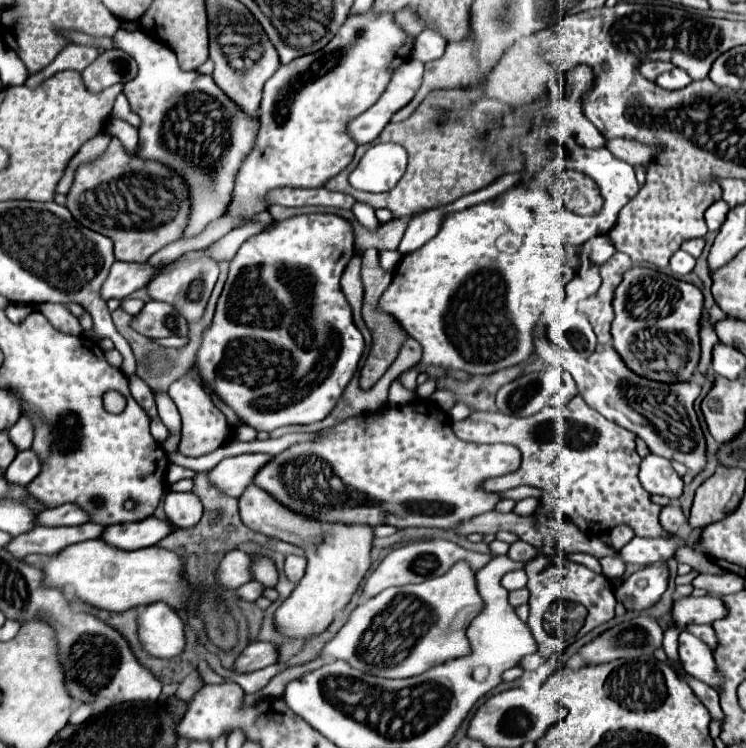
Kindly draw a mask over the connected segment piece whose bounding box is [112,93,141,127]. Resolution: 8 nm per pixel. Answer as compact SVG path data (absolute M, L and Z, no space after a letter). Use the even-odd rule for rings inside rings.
M122 93L118 95L118 99L116 99L116 103L114 103L112 117L114 117L114 119L128 121L128 123L132 123L134 127L138 127L141 123L140 117L130 109L130 105L128 105L128 101L126 101L126 97L124 97Z

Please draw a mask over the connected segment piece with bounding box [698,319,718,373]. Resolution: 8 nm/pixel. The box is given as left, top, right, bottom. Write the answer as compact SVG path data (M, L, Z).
M708 319L702 321L702 331L700 331L700 337L702 337L702 359L700 359L700 365L698 365L698 371L704 373L708 369L708 363L712 359L712 347L714 343L718 341L714 329L708 325Z

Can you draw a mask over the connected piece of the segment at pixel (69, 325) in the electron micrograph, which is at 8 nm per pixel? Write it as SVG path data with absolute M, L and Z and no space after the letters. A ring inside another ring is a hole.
M46 303L46 305L38 305L38 311L54 325L54 329L58 329L62 333L70 333L70 335L80 335L82 333L82 327L80 327L78 319L64 305Z

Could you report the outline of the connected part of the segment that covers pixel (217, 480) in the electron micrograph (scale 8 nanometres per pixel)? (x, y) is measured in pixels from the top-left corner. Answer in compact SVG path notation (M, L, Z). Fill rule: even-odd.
M246 453L222 459L214 469L206 473L210 485L218 485L226 495L238 497L252 483L256 471L270 461L270 455L262 453Z

